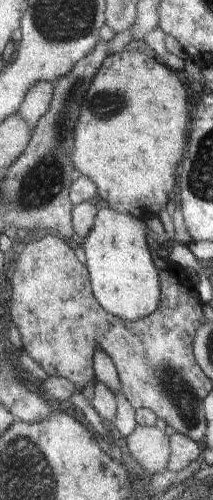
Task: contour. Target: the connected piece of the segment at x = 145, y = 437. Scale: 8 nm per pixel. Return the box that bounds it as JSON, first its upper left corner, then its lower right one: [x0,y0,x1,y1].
[119,426,172,474]

